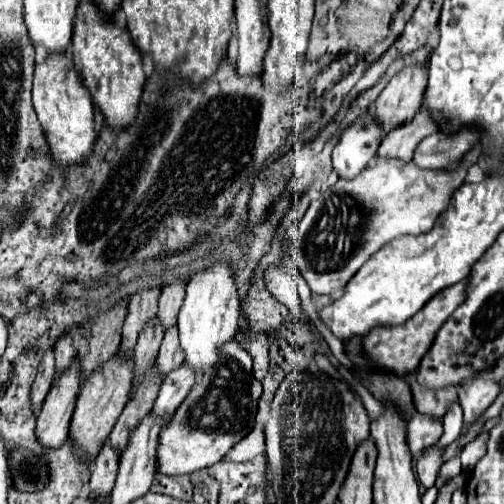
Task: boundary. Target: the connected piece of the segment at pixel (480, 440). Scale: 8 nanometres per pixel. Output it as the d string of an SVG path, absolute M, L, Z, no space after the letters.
M484 431L482 435L478 435L472 443L468 443L462 449L462 469L470 471L476 467L476 463L486 455L486 443L488 443L488 431Z

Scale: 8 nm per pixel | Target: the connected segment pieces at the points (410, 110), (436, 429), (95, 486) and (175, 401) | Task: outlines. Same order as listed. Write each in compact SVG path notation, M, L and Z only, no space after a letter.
M426 63L408 65L398 71L374 103L376 119L382 123L382 129L388 133L400 123L408 123L416 111L422 107L424 91L428 83Z
M414 411L408 423L408 443L410 443L412 455L420 455L424 447L434 445L442 437L442 433L444 429L440 419Z
M106 441L94 459L94 471L92 471L90 485L88 485L92 495L100 497L100 495L106 495L108 491L112 491L114 479L118 473L118 463L120 463L118 451Z
M184 363L176 371L170 371L166 375L160 387L158 399L154 403L154 411L156 415L164 415L164 423L168 423L168 419L172 417L172 411L176 411L176 407L184 401L184 395L188 395L194 381L196 381L196 375Z

